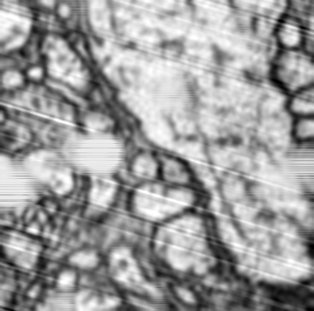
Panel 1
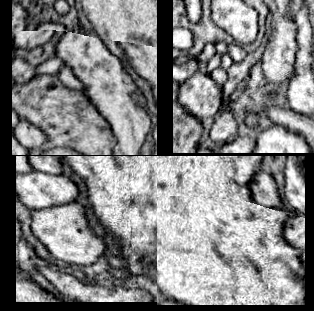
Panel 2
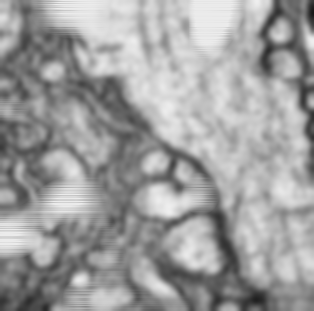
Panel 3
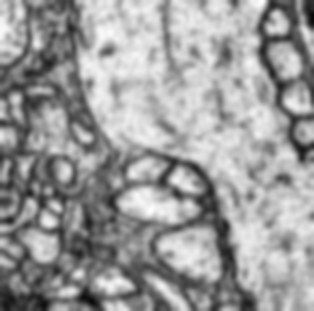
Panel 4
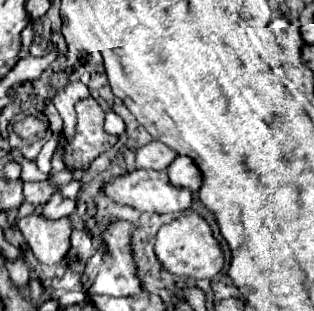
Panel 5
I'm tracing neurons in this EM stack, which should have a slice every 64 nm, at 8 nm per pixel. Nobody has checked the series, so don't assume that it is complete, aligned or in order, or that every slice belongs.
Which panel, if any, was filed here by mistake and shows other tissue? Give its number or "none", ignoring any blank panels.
none

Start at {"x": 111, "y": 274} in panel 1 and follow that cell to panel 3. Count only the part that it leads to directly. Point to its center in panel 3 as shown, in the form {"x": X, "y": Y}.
{"x": 145, "y": 275}

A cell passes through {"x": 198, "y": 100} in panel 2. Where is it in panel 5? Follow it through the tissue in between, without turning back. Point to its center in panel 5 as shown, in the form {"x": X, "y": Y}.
{"x": 51, "y": 243}

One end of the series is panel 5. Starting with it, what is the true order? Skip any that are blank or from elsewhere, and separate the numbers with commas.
5, 4, 3, 1, 2

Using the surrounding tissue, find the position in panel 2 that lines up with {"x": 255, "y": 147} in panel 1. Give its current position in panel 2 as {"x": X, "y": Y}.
{"x": 266, "y": 293}

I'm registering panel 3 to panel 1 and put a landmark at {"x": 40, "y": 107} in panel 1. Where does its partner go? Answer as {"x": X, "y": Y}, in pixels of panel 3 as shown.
{"x": 54, "y": 106}

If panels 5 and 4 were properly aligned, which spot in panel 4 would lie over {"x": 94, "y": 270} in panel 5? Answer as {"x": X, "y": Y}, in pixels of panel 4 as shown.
{"x": 90, "y": 267}

